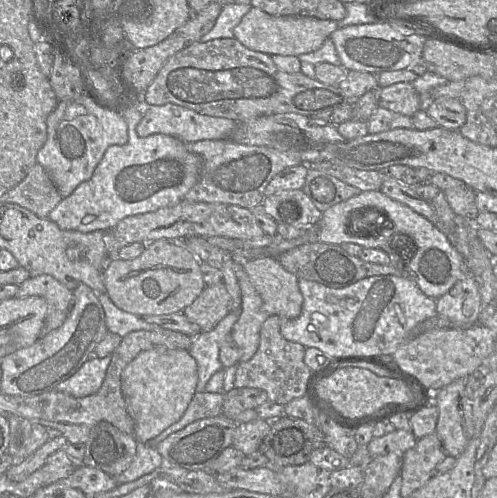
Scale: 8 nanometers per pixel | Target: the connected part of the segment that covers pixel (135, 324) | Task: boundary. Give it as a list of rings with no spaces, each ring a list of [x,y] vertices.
[[[106,293],[97,294],[97,298],[105,313],[107,330],[111,333],[124,337],[133,331],[159,331],[161,329],[159,325],[147,323],[142,317],[121,310]]]

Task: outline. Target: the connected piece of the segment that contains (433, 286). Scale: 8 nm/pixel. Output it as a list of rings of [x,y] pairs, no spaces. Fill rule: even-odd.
[[[380,190],[361,191],[322,212],[316,225],[316,240],[338,245],[353,243],[363,248],[386,252],[391,259],[391,265],[403,275],[405,268],[406,276],[411,278],[426,296],[433,299],[447,293],[463,278],[464,258],[445,234],[428,219]],[[381,211],[384,211],[385,215],[380,213]],[[380,216],[389,221],[387,227],[381,228],[384,227],[384,220],[380,219]],[[407,239],[412,241],[413,252]]]

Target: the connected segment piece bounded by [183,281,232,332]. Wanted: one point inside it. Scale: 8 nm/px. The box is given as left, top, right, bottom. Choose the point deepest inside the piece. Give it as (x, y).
(214, 303)

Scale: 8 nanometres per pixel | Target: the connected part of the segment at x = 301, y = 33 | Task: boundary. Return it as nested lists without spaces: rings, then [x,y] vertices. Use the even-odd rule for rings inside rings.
[[[252,7],[234,28],[234,38],[245,47],[269,55],[299,56],[314,52],[338,28],[338,22],[310,16],[272,16]]]

